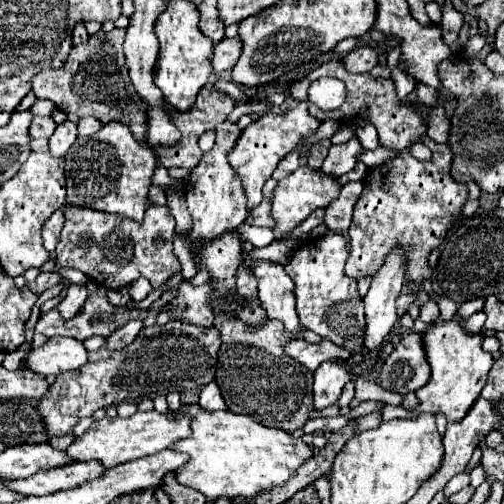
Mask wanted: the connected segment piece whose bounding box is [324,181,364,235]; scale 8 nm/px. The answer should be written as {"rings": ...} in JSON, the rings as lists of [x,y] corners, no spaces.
{"rings":[[[356,181],[356,183],[346,183],[342,187],[342,191],[338,193],[338,197],[326,207],[326,225],[330,231],[334,233],[346,233],[350,223],[352,223],[352,211],[354,205],[360,197],[360,193],[364,191],[364,181]]]}

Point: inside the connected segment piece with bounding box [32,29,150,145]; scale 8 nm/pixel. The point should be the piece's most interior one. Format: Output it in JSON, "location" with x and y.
{"location":[94,81]}

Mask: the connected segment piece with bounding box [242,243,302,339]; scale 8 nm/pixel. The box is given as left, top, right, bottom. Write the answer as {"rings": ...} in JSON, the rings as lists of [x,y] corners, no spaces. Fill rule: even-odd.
{"rings":[[[242,243],[242,255],[246,259],[246,265],[254,269],[254,275],[258,277],[258,293],[262,297],[262,305],[268,311],[270,319],[276,319],[284,325],[284,331],[300,339],[302,337],[302,323],[296,313],[296,297],[294,297],[294,283],[286,275],[284,267],[270,261],[254,263],[248,257],[248,251],[252,249],[250,243]]]}

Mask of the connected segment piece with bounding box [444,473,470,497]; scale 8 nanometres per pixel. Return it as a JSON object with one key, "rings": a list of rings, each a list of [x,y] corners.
{"rings":[[[460,473],[460,475],[452,477],[452,481],[444,487],[444,495],[446,495],[446,497],[450,497],[450,495],[458,493],[460,489],[464,489],[466,485],[470,485],[470,475],[468,475],[468,473]]]}

